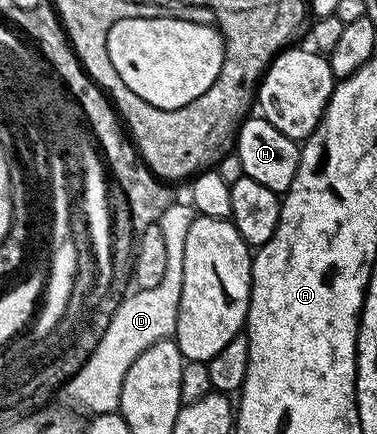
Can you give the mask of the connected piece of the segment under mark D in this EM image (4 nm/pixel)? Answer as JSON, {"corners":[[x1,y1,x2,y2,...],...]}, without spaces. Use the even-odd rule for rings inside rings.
{"corners":[[189,202,167,206,163,218,159,218,157,225,159,230,163,230,163,243,167,246,167,274,163,274,163,279,151,286,151,290,137,288,130,291,112,309,107,319,107,330,103,330,103,338,99,338,99,346,95,346,91,358,87,358,81,369,61,387,60,399,65,399,64,403,70,409,89,412,93,416,118,411,123,378,127,378,127,370,131,370,135,358,139,358,143,350,155,346,155,342,170,339,176,333,179,298,183,294,183,246,187,246,187,230,191,230,191,222,197,218,197,211]]}

